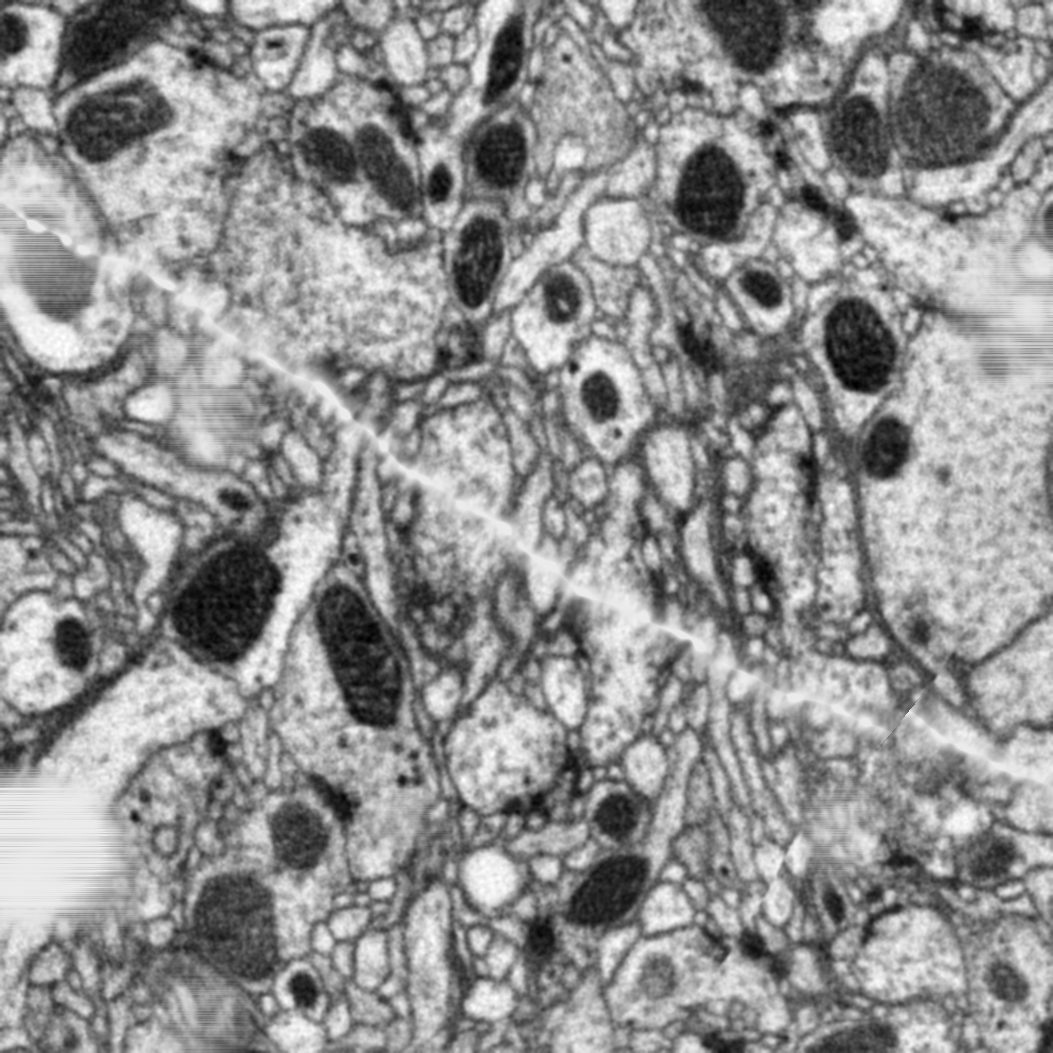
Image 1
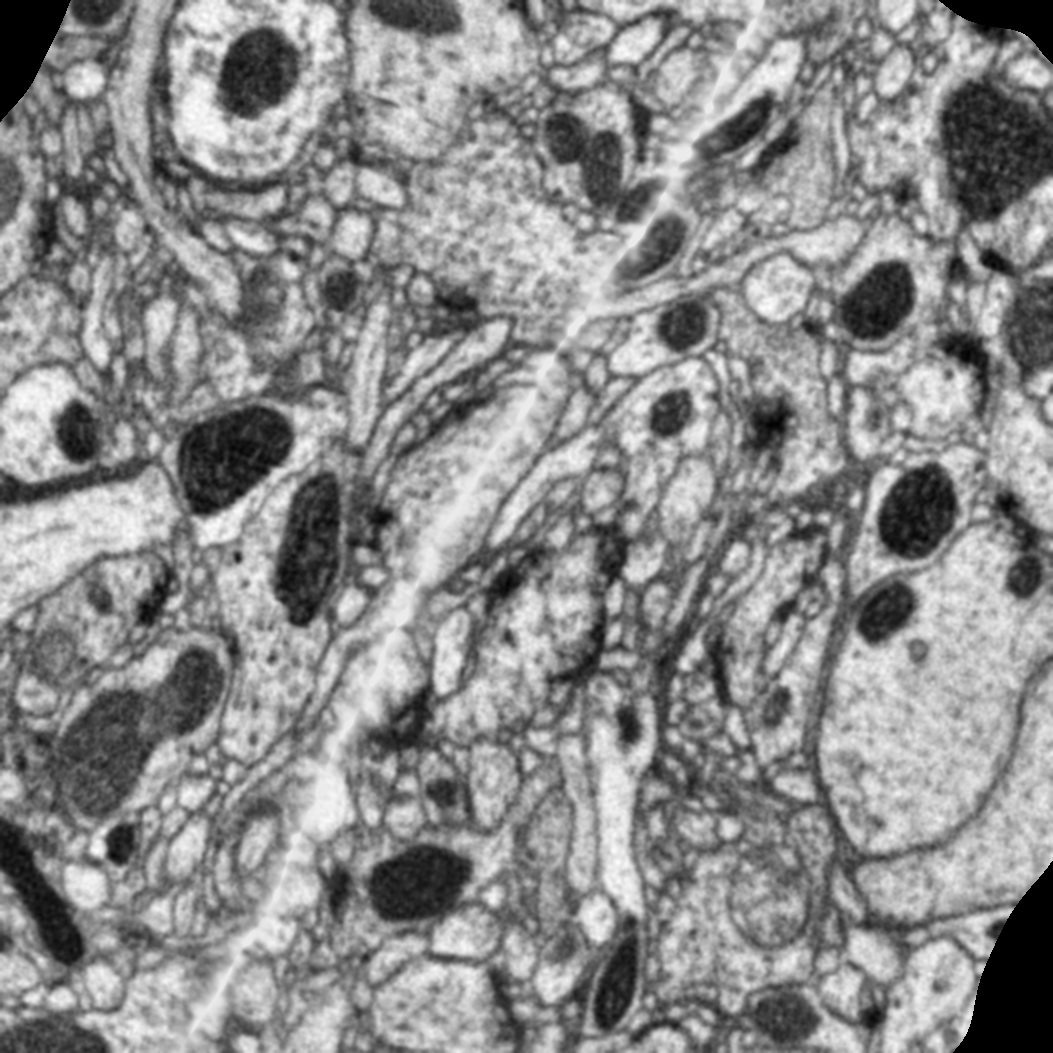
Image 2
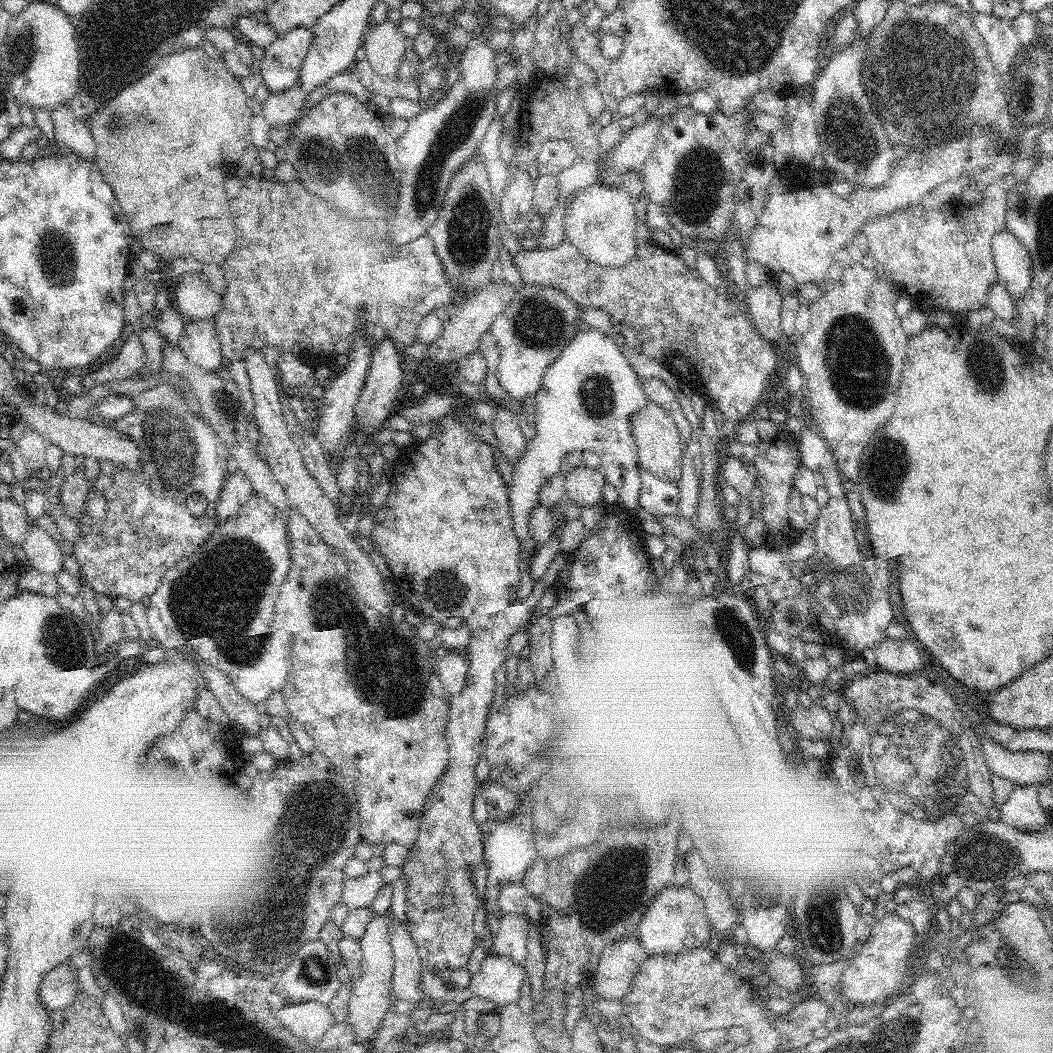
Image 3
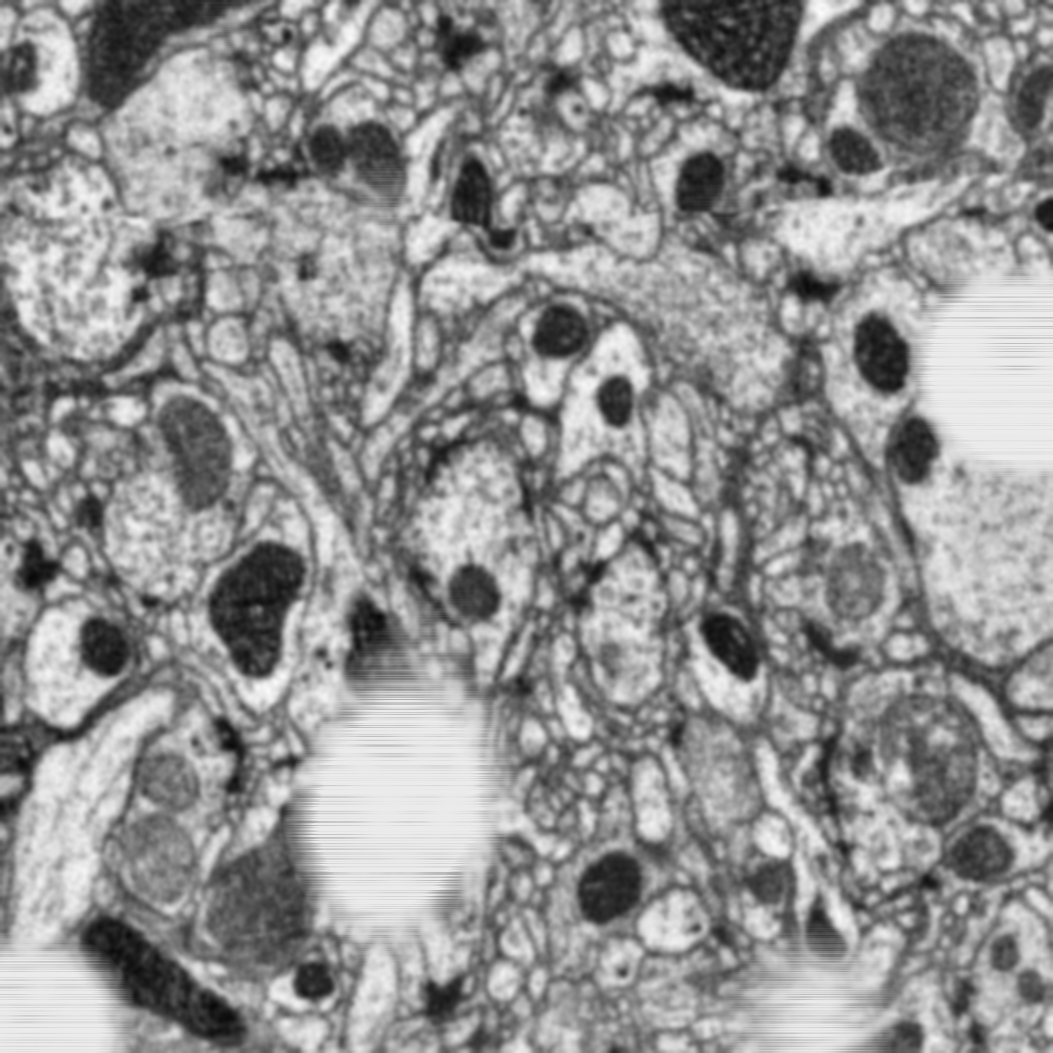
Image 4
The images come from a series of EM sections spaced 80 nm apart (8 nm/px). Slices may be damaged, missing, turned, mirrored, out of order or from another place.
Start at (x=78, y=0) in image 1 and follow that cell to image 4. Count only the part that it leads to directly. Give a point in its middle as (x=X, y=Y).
(x=77, y=0)

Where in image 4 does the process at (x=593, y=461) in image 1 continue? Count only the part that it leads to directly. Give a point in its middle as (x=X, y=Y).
(x=601, y=504)

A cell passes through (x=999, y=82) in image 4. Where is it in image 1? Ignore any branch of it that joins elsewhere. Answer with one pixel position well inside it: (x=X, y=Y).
(x=1012, y=65)

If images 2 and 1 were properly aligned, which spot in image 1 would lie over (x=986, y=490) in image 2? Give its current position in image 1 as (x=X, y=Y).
(x=906, y=301)

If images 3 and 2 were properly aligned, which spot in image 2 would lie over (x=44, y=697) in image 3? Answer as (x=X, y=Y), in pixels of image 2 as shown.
(x=15, y=467)

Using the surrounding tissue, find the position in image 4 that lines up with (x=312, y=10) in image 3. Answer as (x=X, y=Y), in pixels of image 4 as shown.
(x=315, y=0)

